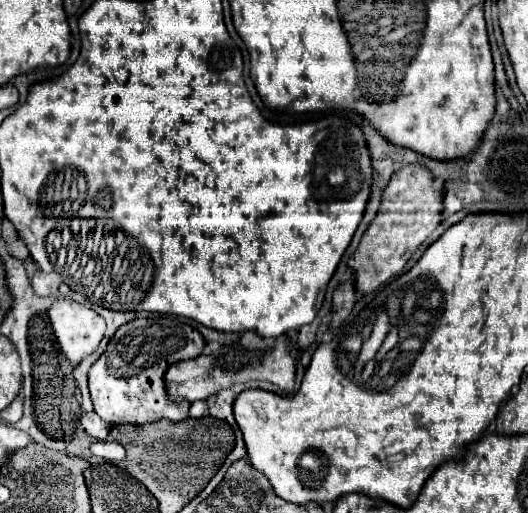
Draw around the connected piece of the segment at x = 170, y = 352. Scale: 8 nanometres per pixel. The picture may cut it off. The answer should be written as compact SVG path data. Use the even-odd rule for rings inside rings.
M161 315L161 319L133 319L121 325L111 341L107 343L105 353L89 369L89 391L95 405L95 413L109 425L147 425L161 419L183 421L189 417L189 401L173 401L165 387L165 371L169 365L195 359L203 353L205 339L189 323L183 323L175 315ZM145 341L155 341L151 351L145 351ZM157 349L163 349L163 355L155 355Z

